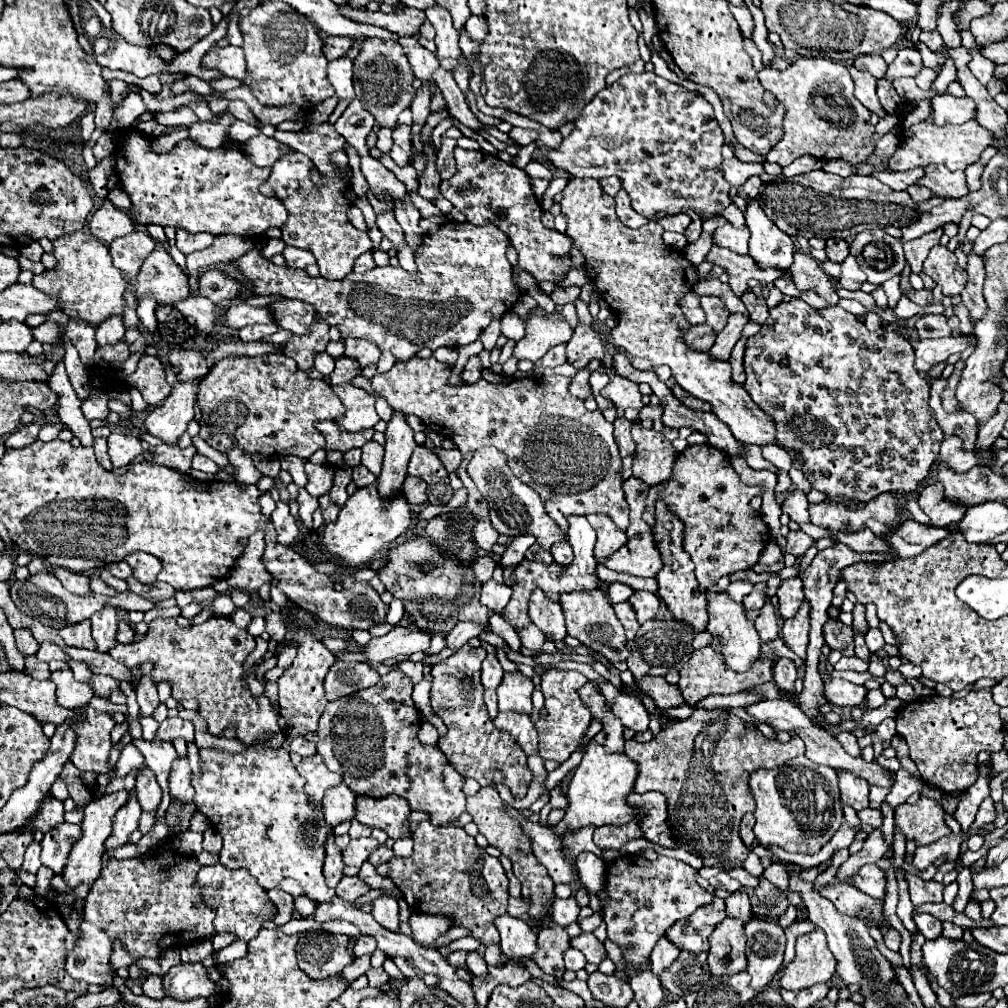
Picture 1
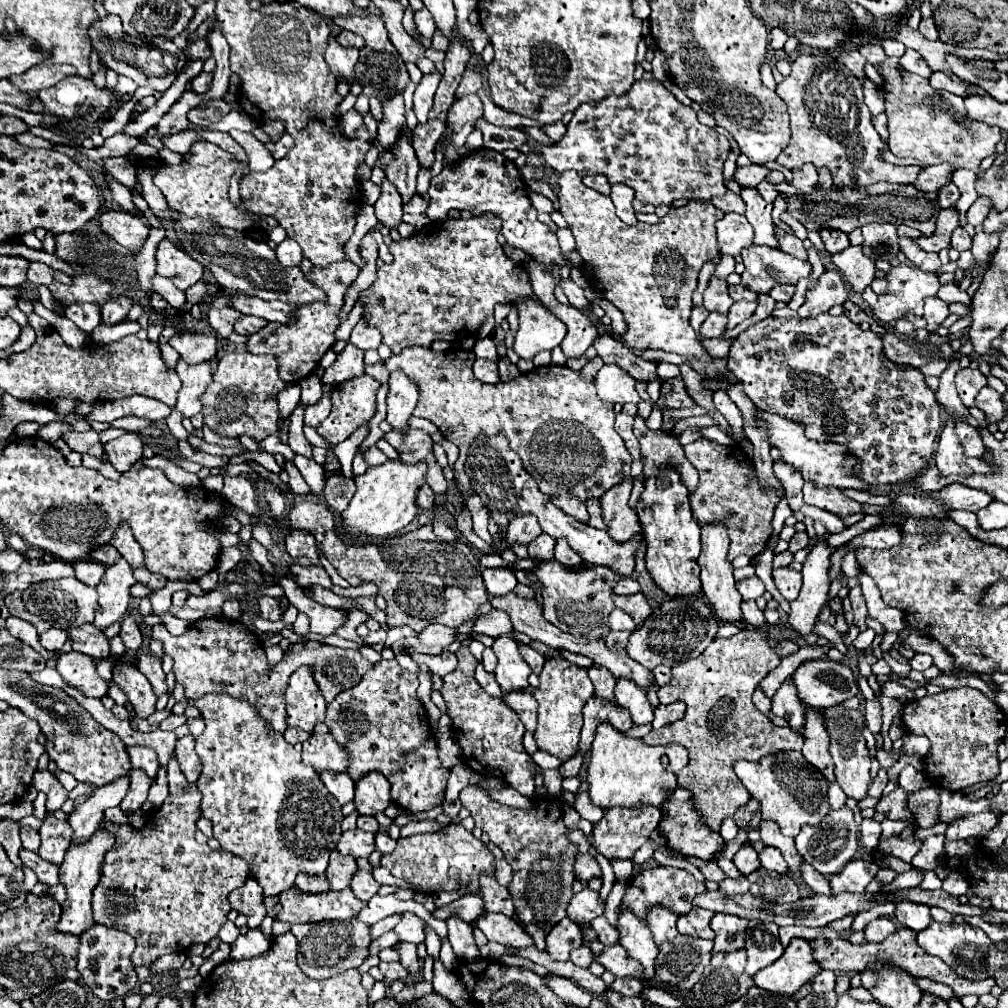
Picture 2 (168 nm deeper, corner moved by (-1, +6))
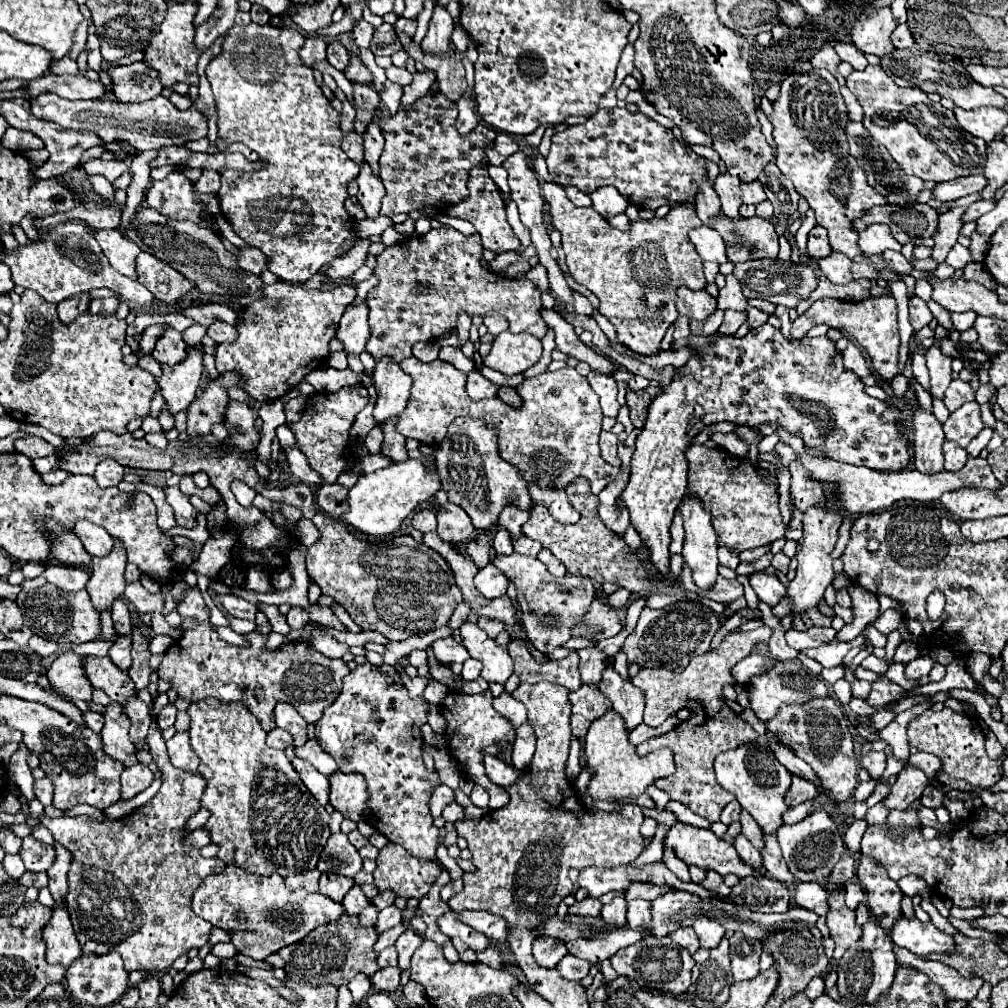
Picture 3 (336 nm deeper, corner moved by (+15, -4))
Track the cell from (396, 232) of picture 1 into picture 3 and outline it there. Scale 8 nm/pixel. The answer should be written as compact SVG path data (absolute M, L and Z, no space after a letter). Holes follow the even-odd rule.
M366 164L362 166L360 176L356 180L358 180L358 186L360 186L358 196L356 196L358 202L362 204L368 218L376 218L380 214L380 202L386 194L382 180L376 174L372 174L372 170Z

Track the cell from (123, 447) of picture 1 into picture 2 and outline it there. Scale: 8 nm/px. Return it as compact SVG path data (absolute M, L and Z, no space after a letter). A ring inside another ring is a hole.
M124 434L116 440L110 440L104 448L106 448L106 454L108 454L108 460L110 464L120 472L128 472L132 468L132 464L136 464L140 458L142 458L142 440L138 434Z

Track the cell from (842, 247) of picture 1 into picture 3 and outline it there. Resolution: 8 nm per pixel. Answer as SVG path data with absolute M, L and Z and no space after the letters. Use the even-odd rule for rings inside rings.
M814 226L808 234L808 256L812 260L822 260L824 256L830 256L832 248L828 244L828 234L824 232L824 228Z

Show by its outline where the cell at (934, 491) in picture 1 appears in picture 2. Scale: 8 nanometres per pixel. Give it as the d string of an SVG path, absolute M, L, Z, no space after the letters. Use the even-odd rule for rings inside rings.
M962 484L944 486L938 492L938 496L946 506L956 508L956 510L968 510L968 512L978 512L980 508L988 506L994 500L990 494L984 494L982 490L968 488L968 486L962 486Z

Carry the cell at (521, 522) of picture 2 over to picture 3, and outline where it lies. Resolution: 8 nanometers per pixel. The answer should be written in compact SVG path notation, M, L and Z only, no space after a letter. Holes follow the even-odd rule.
M508 506L508 508L504 508L504 512L500 512L496 524L502 526L502 528L506 528L510 532L512 540L518 540L518 538L524 536L522 534L522 524L526 520L528 520L526 512L520 512L516 506Z

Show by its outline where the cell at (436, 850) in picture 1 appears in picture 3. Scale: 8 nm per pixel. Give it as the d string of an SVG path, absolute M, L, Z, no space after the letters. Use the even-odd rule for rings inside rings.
M388 842L378 854L374 884L380 892L392 890L396 896L422 898L442 872L436 860L420 860L400 844Z

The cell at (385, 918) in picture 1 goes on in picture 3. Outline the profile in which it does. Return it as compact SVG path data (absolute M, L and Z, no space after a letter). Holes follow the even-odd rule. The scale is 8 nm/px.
M408 928L404 934L400 934L400 938L396 940L396 950L398 950L398 960L400 960L400 968L402 970L406 970L406 968L410 968L410 958L412 958L412 952L420 946L420 942L422 942L422 936L416 932L416 930L412 930L412 928Z

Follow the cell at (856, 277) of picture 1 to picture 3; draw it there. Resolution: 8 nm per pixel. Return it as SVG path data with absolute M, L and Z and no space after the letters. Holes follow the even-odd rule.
M832 252L830 256L818 260L818 266L822 274L834 282L834 284L848 284L852 280L852 260L846 256L840 256L838 252Z

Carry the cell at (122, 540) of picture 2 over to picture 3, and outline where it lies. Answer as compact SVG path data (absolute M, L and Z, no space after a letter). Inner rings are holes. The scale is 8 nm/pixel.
M80 520L80 524L76 524L76 536L80 536L84 548L92 554L92 556L108 556L108 552L114 546L114 538L100 526Z

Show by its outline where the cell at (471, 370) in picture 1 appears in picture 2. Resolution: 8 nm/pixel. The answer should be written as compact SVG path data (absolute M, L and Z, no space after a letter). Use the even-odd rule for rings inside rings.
M478 358L478 360L474 362L474 374L476 374L476 378L478 378L480 382L486 382L486 384L496 384L496 382L500 382L496 362L492 362L492 360Z

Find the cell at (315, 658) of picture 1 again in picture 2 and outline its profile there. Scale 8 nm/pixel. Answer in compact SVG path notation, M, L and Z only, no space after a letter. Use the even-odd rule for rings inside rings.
M298 668L290 676L290 684L286 688L286 710L288 726L298 726L306 732L312 732L318 722L324 722L326 702L312 678L310 668Z

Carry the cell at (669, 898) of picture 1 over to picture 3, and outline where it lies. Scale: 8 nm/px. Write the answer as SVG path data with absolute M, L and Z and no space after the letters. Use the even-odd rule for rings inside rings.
M632 882L628 886L628 890L624 892L624 898L630 902L630 900L636 900L636 898L642 898L642 900L648 900L648 902L654 902L656 898L668 894L668 892L676 892L676 888L672 886L658 886L658 884L652 884L652 882Z

